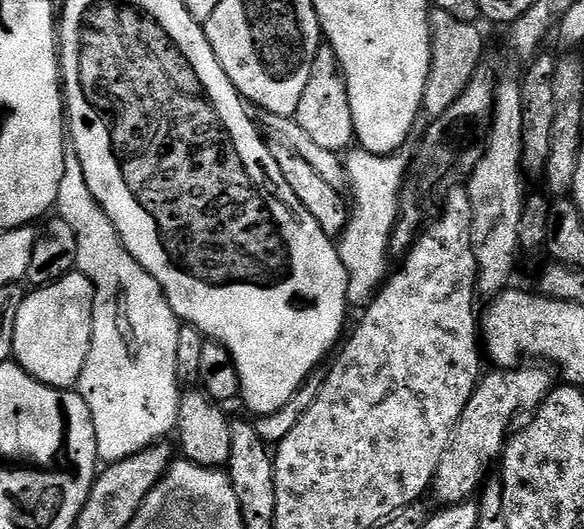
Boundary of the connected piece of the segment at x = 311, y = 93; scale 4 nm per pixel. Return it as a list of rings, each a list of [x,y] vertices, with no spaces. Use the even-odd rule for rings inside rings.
[[[326,42],[321,43],[318,54],[314,54],[314,62],[310,66],[310,82],[306,82],[306,90],[302,90],[302,99],[298,102],[294,119],[315,144],[331,152],[347,153],[356,140],[354,110],[350,110],[350,94],[344,73],[340,71],[334,50]]]

